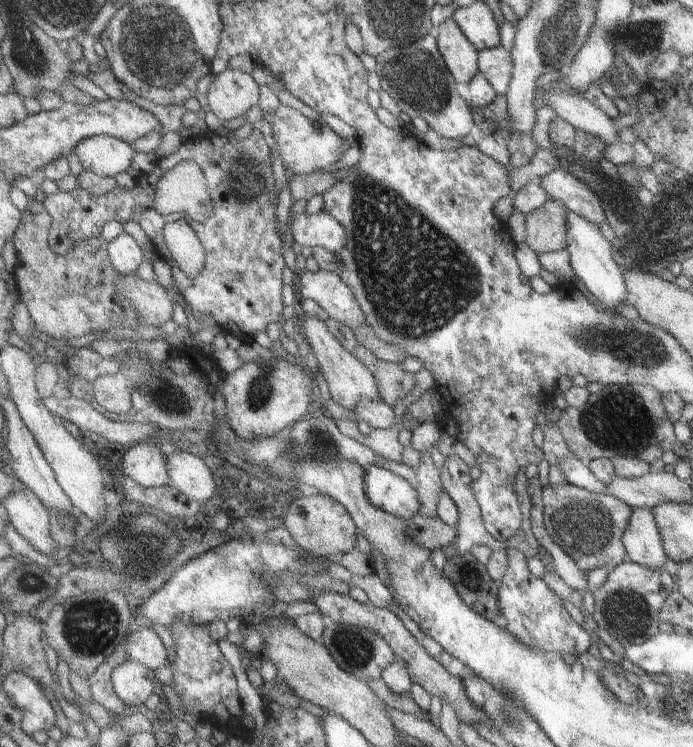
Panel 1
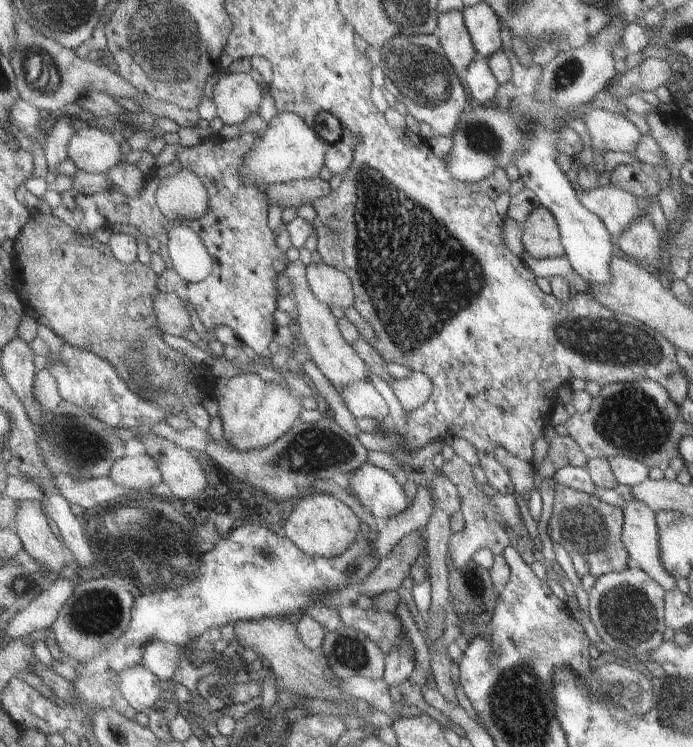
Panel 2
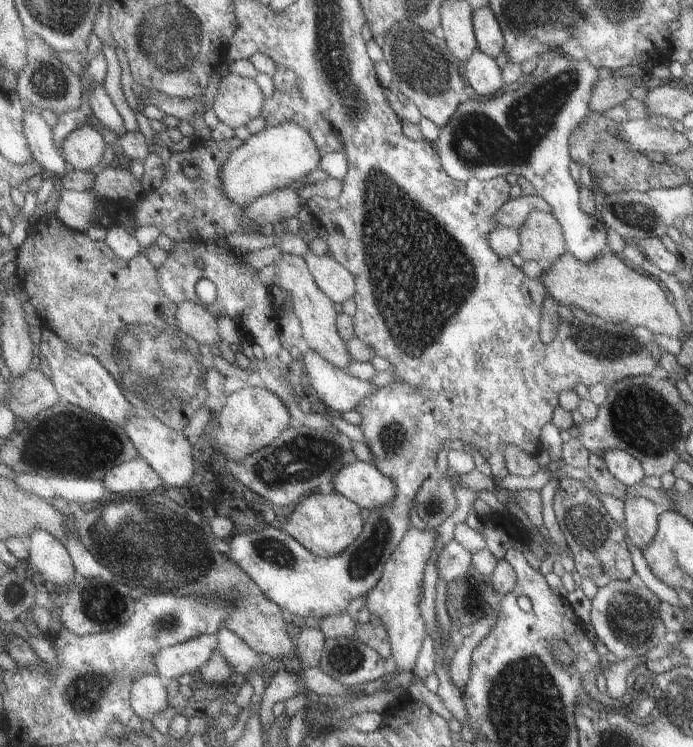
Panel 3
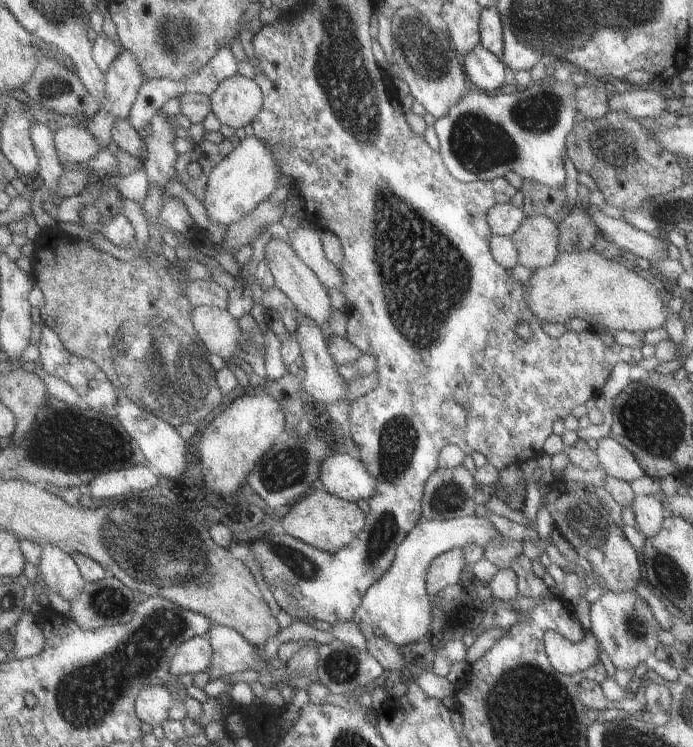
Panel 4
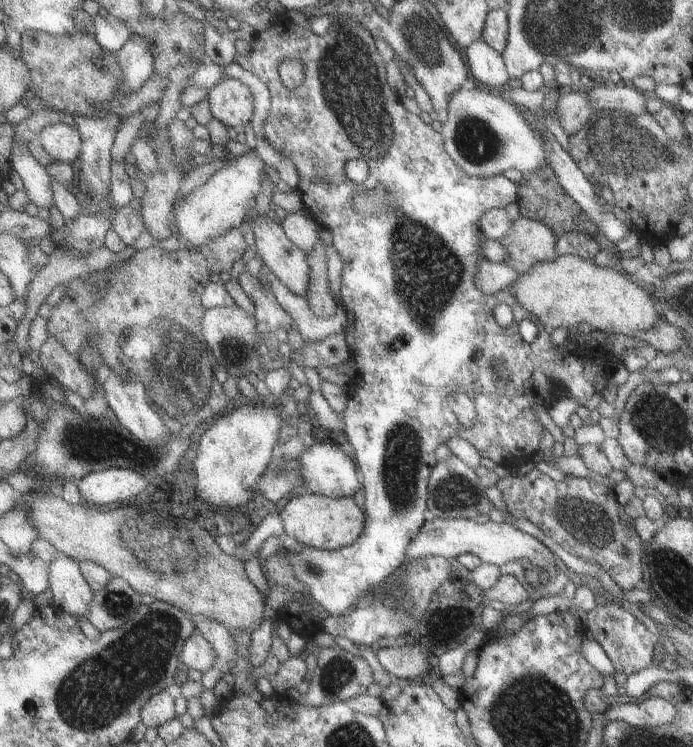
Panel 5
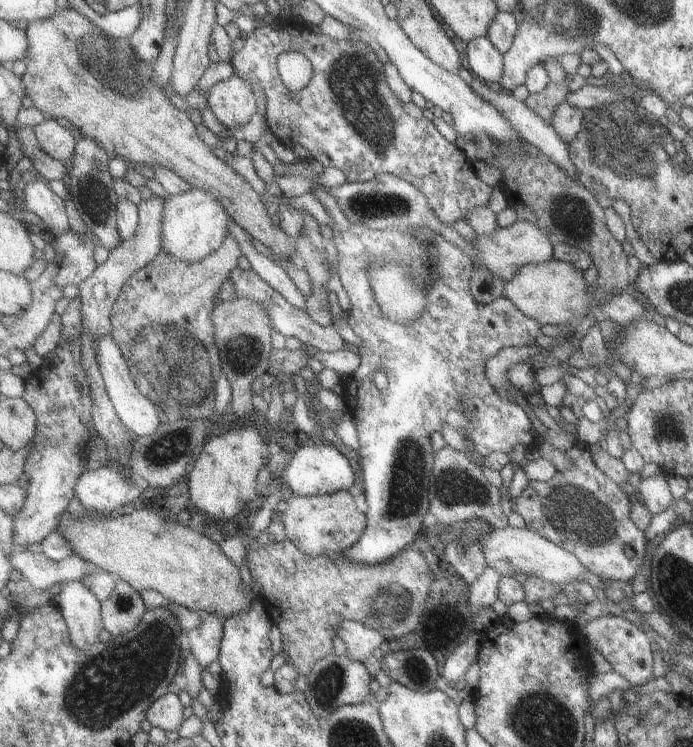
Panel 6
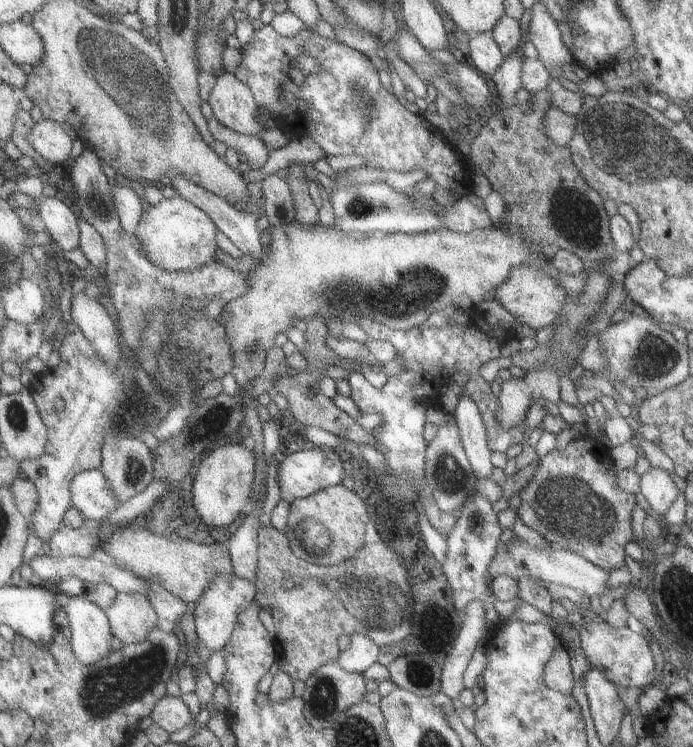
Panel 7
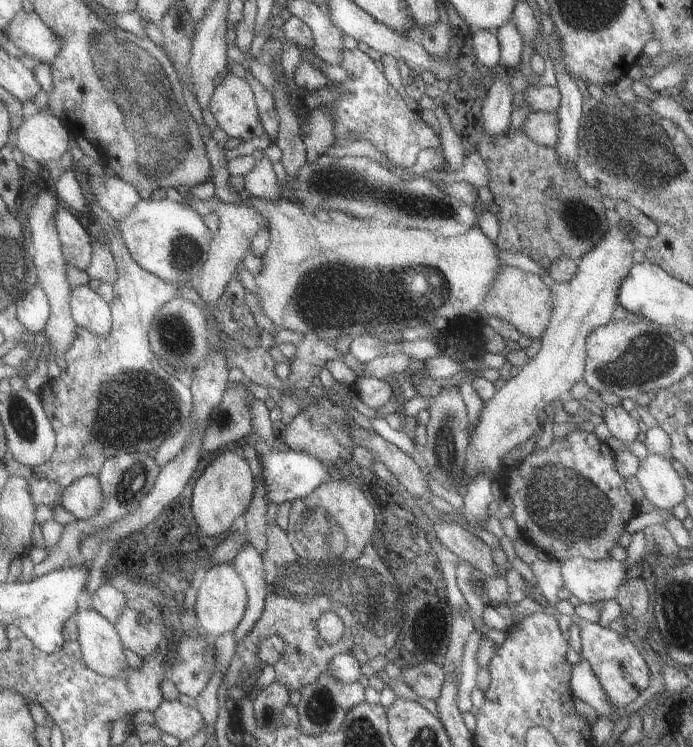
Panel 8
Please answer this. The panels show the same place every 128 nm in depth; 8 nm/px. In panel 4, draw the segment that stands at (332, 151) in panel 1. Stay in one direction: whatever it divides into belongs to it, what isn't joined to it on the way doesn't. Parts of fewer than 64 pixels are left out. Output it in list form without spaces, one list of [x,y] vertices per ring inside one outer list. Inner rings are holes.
[[[253,135],[245,136],[237,143],[236,150],[208,174],[203,206],[210,222],[227,228],[237,220],[243,219],[256,204],[268,198],[280,175],[280,169],[268,150],[268,145]]]

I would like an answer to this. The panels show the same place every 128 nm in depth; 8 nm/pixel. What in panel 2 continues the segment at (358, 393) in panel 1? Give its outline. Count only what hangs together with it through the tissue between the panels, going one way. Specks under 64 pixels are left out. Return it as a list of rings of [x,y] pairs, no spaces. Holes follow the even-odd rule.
[[[300,260],[286,264],[285,276],[291,283],[291,298],[295,304],[297,326],[299,326],[299,337],[303,340],[303,354],[305,358],[315,363],[321,374],[329,381],[329,384],[336,392],[343,386],[353,382],[367,382],[367,366],[355,354],[352,347],[341,338],[337,330],[336,318],[332,315],[331,309],[325,304],[315,300],[315,296],[309,292],[304,278],[305,266]]]

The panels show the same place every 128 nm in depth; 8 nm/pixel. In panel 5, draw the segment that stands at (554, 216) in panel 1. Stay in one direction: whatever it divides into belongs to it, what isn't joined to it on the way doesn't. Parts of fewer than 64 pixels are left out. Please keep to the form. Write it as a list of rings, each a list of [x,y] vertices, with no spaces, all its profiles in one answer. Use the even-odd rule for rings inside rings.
[[[519,216],[498,241],[506,252],[503,263],[519,275],[525,274],[532,264],[547,262],[556,257],[556,238],[551,229],[538,220]]]

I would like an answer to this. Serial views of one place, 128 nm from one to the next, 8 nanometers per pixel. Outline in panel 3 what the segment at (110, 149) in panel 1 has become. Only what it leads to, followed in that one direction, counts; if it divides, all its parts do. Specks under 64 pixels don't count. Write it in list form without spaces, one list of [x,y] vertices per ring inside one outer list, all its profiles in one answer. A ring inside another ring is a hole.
[[[85,122],[67,135],[61,148],[70,168],[89,171],[101,162],[107,143],[99,130]]]

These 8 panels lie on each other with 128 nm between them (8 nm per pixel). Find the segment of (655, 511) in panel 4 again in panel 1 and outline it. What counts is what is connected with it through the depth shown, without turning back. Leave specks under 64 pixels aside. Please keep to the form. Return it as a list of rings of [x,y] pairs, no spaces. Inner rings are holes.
[[[633,507],[629,522],[621,536],[625,552],[624,561],[645,566],[645,568],[664,568],[663,553],[659,532],[653,516],[647,508]]]

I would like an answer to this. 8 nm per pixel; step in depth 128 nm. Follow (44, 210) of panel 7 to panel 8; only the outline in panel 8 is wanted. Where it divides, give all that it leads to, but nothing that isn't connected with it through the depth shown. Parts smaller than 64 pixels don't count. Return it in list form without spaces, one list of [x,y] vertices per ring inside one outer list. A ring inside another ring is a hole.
[[[66,206],[58,208],[55,218],[66,261],[87,273],[94,251],[92,247],[94,242],[87,228],[69,212]]]

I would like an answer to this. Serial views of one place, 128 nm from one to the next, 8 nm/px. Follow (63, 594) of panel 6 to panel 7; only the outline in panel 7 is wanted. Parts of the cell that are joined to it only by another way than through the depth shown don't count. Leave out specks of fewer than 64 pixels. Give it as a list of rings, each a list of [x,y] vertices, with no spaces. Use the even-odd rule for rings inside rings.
[[[79,595],[68,596],[67,611],[72,647],[81,664],[92,667],[112,654],[113,631],[108,613],[98,604]]]

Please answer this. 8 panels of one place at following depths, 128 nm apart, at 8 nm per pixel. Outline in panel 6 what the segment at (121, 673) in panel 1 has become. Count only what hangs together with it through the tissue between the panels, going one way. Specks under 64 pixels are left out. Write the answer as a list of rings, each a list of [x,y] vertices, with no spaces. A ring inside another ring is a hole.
[[[167,693],[152,704],[148,710],[148,722],[153,727],[161,727],[168,731],[177,731],[183,724],[184,702],[177,693]]]

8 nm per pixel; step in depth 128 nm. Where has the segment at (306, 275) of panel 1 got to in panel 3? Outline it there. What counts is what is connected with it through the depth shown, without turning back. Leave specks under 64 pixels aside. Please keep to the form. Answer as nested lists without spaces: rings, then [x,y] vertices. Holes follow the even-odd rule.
[[[309,249],[303,252],[301,258],[317,288],[329,300],[341,303],[351,298],[354,291],[354,278],[344,266],[328,254],[317,256]]]

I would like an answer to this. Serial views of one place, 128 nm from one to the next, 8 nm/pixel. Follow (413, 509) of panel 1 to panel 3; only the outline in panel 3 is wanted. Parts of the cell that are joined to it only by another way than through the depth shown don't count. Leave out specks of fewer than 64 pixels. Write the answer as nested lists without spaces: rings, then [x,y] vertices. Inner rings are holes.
[[[360,460],[344,464],[329,484],[333,491],[367,510],[387,504],[394,497],[392,482],[373,463]]]

